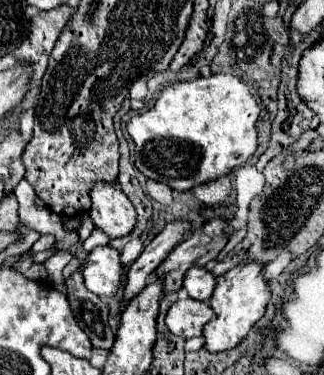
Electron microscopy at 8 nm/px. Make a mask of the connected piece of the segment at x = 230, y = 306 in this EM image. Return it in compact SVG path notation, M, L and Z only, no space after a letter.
M248 261L232 267L226 275L218 277L218 285L210 297L210 307L216 319L204 325L206 349L212 353L228 351L236 347L254 327L254 323L264 315L270 301L270 283L264 279L264 265L260 261Z

